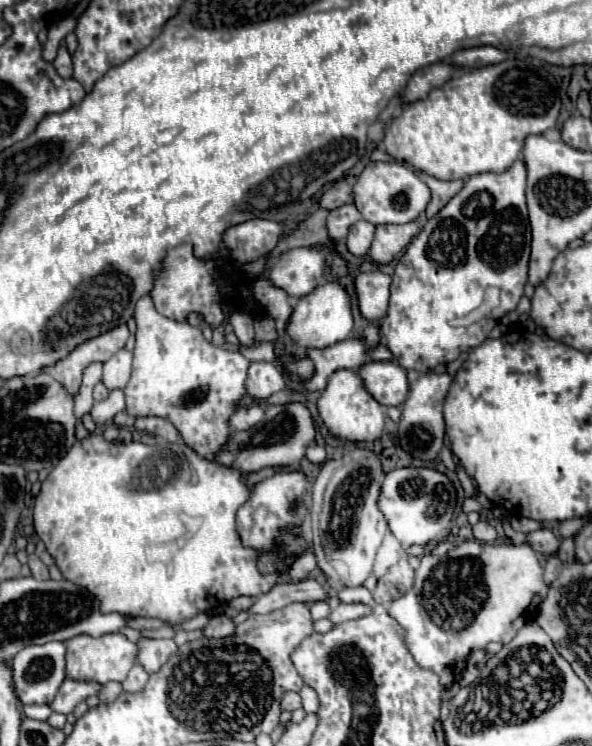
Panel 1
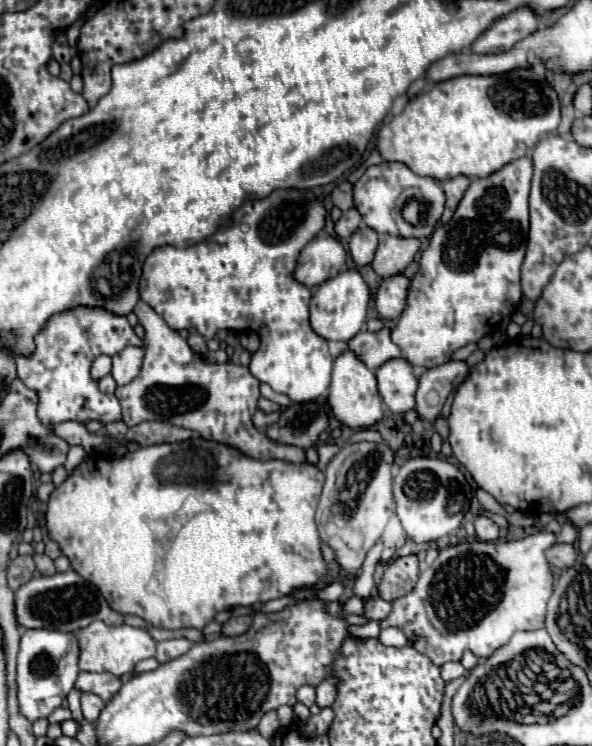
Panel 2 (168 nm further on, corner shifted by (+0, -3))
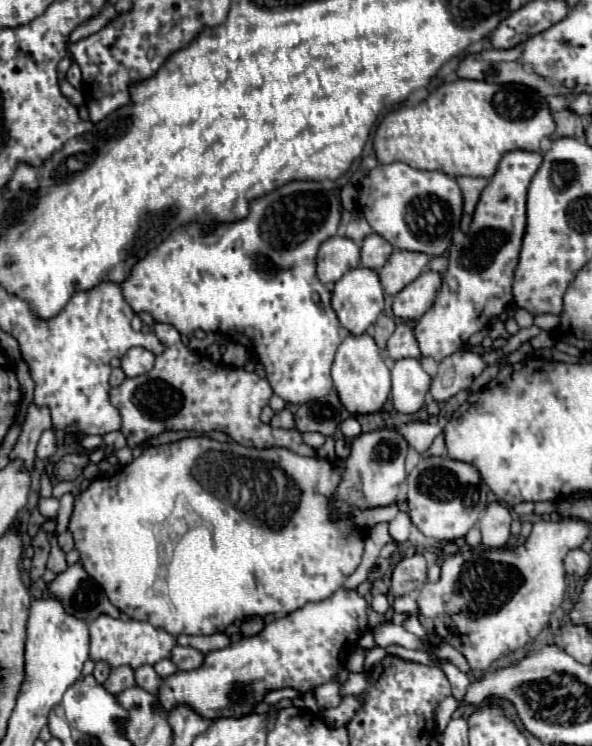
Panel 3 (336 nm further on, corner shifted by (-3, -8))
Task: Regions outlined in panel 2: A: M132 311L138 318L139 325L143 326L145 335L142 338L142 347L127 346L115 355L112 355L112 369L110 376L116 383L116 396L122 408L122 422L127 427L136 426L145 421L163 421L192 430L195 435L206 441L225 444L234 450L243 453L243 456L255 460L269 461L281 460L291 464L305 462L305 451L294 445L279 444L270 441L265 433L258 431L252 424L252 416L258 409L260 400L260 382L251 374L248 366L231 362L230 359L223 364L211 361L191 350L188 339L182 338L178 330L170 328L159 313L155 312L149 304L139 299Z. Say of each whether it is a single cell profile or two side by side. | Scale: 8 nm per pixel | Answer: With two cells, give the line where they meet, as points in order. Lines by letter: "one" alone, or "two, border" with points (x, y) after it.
A: two, border (142, 347), (143, 354), (138, 374), (127, 383), (116, 387)

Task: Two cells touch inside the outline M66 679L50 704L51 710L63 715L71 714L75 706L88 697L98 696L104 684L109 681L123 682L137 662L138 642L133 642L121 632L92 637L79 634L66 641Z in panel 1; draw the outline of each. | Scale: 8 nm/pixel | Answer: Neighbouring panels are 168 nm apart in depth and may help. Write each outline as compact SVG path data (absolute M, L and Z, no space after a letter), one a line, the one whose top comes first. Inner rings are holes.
M121 632L92 637L90 634L79 634L66 641L66 678L81 681L98 681L107 684L109 681L123 682L137 662L138 642L133 642Z
M66 678L59 688L59 692L50 704L51 710L63 715L71 714L75 706L81 701L86 701L88 697L98 696L104 684L98 681L81 681Z

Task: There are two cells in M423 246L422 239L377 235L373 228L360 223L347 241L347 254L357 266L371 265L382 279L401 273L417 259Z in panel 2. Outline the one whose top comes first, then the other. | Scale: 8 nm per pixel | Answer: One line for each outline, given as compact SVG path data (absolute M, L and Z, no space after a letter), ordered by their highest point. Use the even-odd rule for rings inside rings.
M360 223L356 232L347 241L347 254L352 257L354 264L357 266L371 265L377 245L379 245L379 237L380 235L377 235L373 228Z
M380 235L371 267L381 279L399 274L410 262L417 259L423 246L422 239Z

